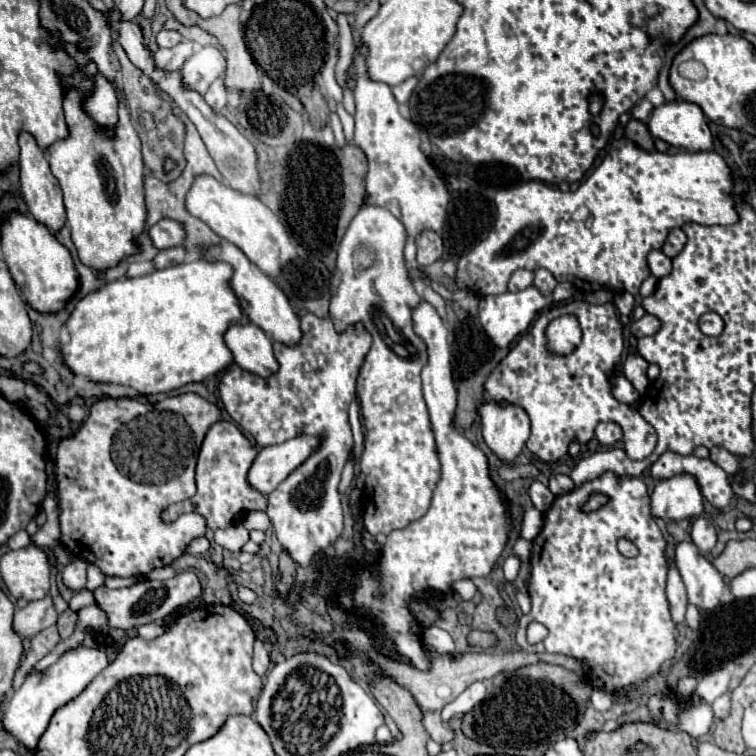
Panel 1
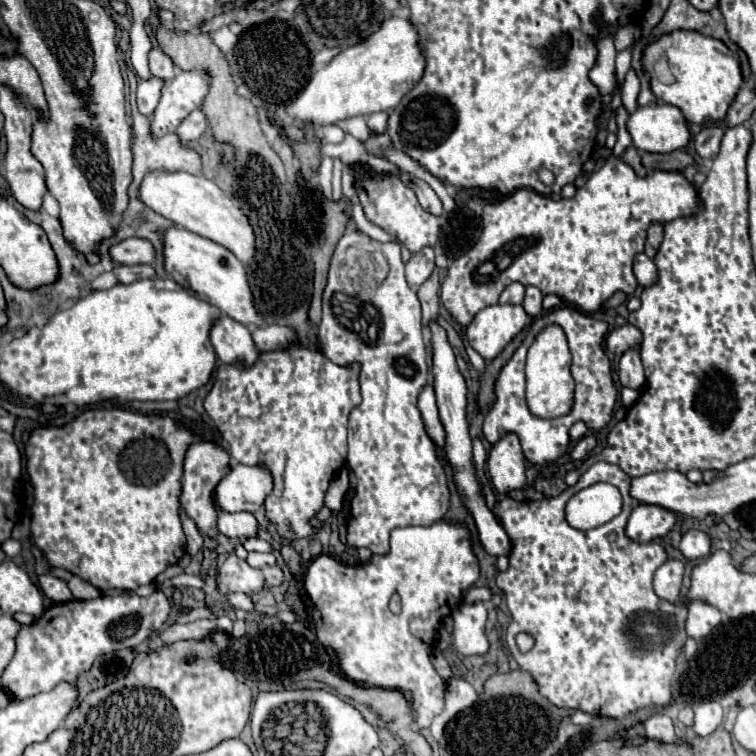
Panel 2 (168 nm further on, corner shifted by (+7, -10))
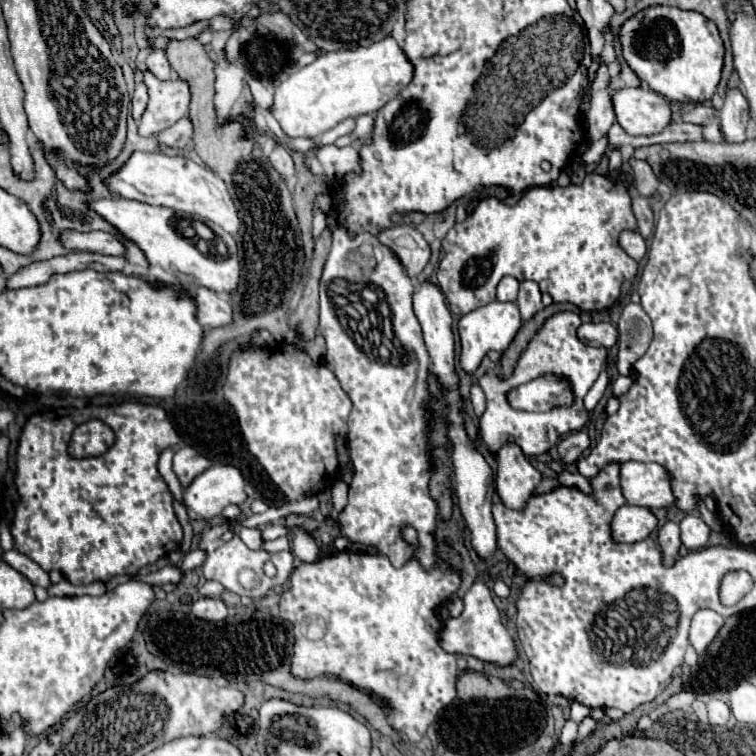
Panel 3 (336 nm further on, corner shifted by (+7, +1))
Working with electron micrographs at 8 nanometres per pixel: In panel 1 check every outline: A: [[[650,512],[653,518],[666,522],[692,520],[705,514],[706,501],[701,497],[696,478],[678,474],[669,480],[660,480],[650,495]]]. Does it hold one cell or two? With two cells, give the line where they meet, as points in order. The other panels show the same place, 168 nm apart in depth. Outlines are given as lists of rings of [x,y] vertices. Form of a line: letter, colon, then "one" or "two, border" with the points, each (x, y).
A: one

